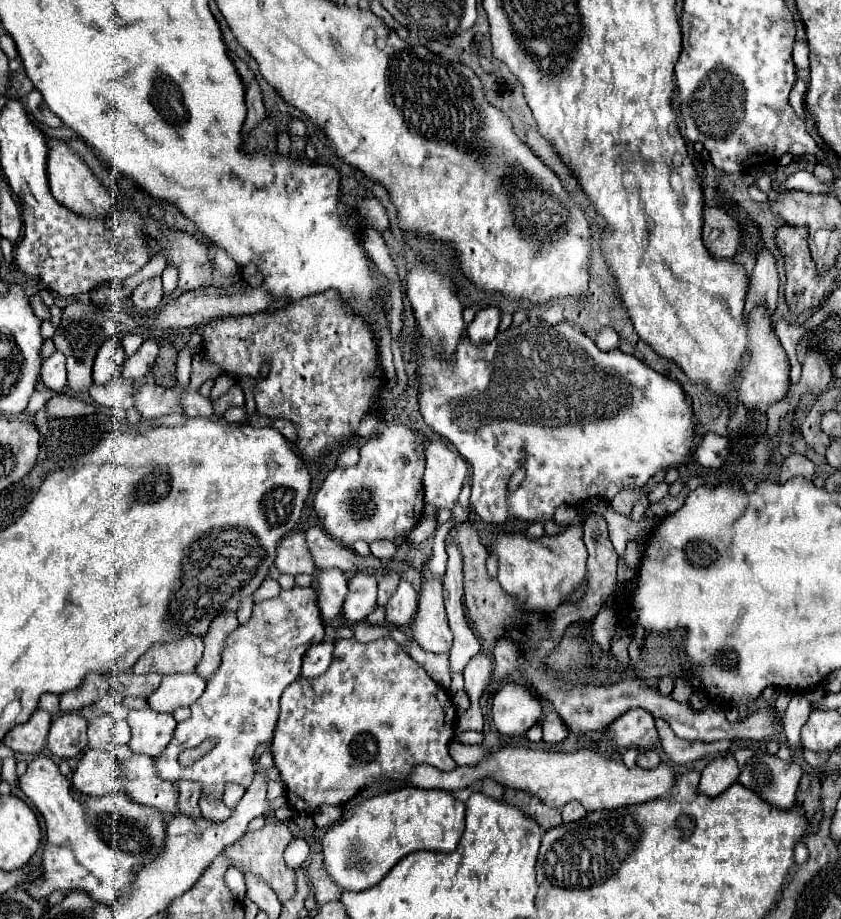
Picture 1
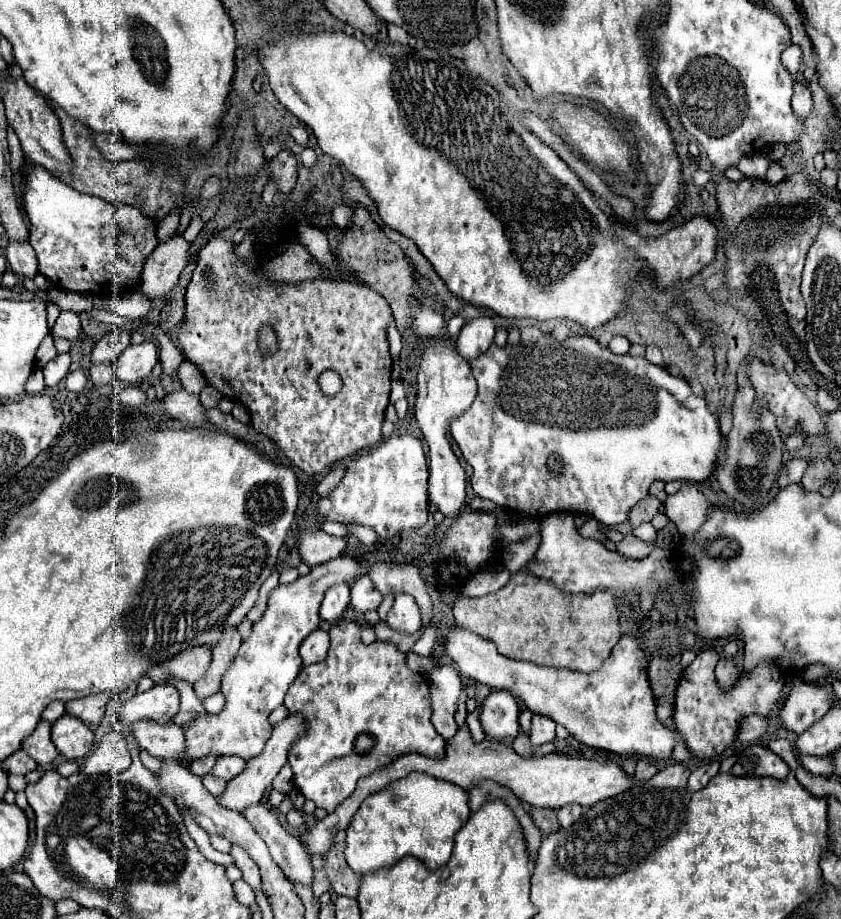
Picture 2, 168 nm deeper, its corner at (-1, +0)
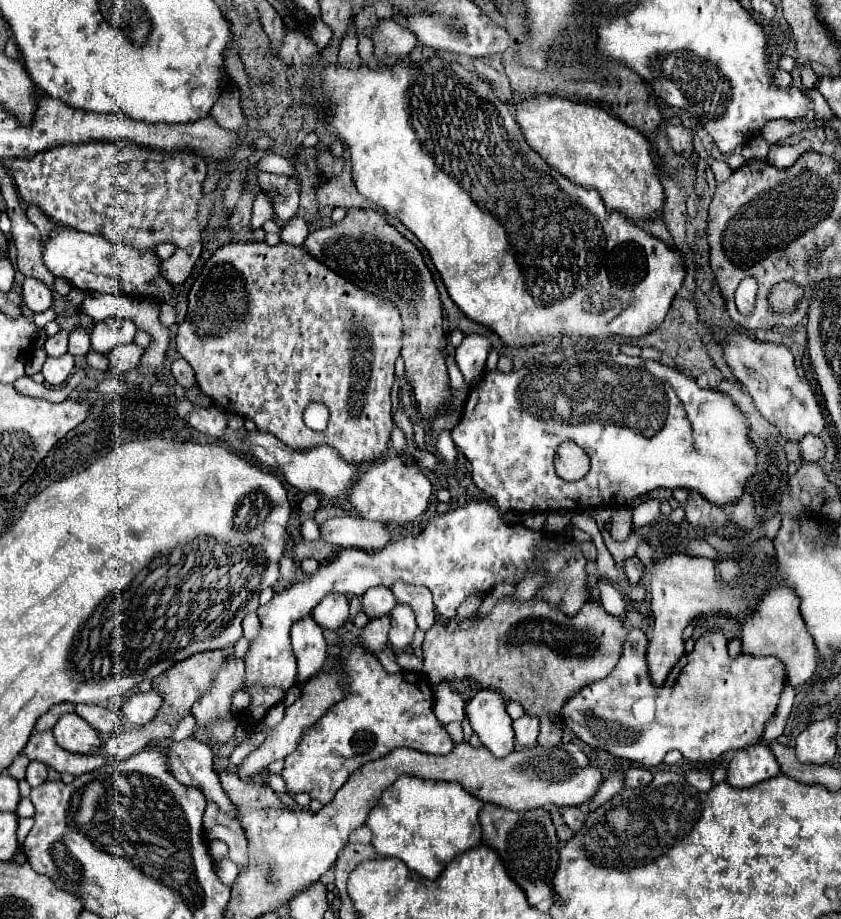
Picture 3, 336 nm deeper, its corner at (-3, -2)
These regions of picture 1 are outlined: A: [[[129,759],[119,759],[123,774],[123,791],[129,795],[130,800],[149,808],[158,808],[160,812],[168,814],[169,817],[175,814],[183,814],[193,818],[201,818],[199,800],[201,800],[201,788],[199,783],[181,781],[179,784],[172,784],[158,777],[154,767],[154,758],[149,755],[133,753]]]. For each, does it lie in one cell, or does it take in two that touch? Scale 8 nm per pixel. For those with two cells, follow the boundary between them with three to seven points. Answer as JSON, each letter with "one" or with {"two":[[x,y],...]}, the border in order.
{"A":{"two":[[177,784],[177,799],[177,813]]}}

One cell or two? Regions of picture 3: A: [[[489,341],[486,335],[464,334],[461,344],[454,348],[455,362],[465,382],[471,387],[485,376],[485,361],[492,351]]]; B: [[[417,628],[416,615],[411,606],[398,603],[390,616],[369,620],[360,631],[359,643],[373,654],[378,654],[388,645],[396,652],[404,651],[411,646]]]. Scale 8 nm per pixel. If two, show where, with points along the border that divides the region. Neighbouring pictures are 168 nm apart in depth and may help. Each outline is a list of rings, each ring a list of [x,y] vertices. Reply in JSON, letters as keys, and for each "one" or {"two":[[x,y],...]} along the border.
{"A":"one","B":{"two":[[390,616],[389,629],[387,631],[387,642],[389,644]]}}

